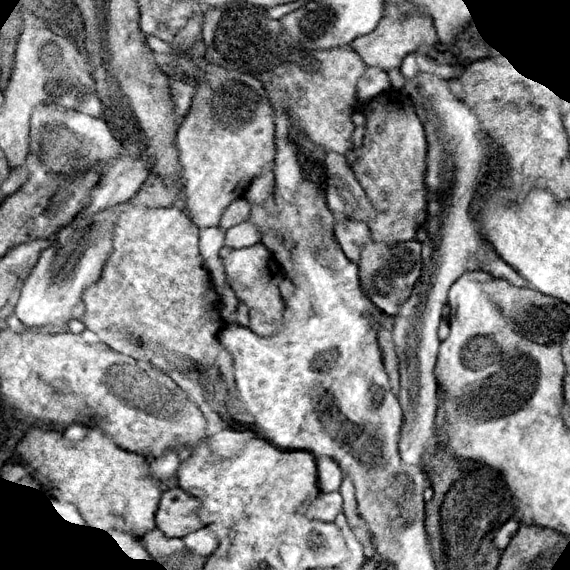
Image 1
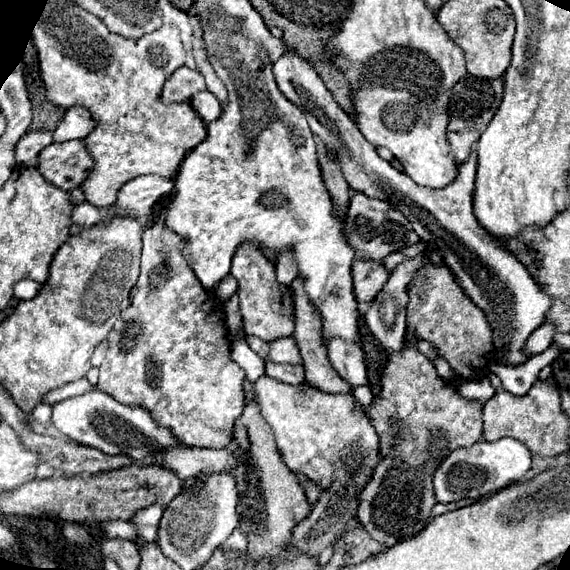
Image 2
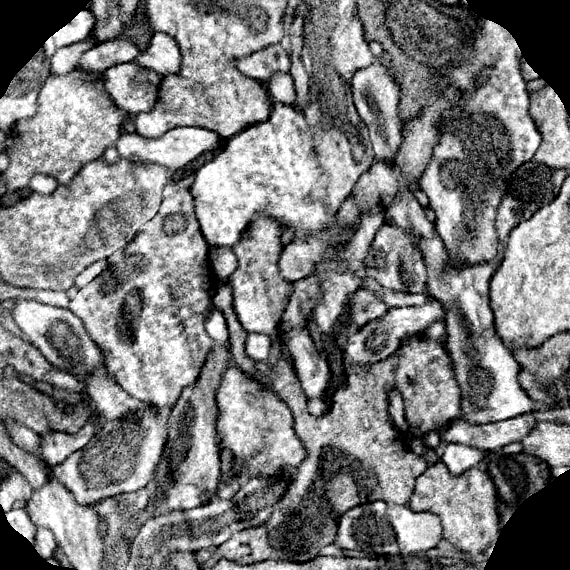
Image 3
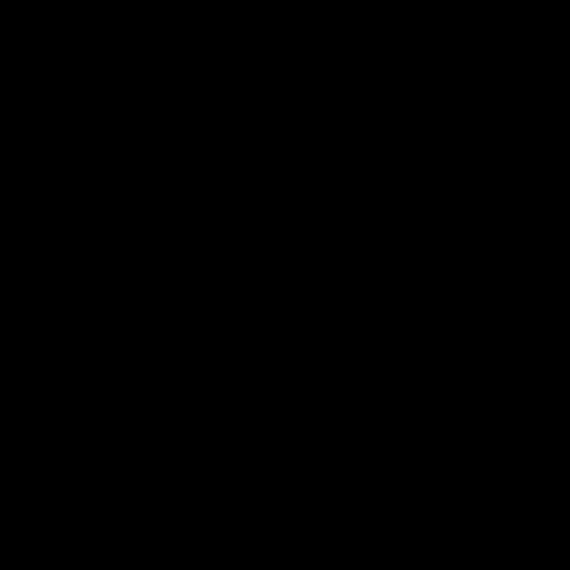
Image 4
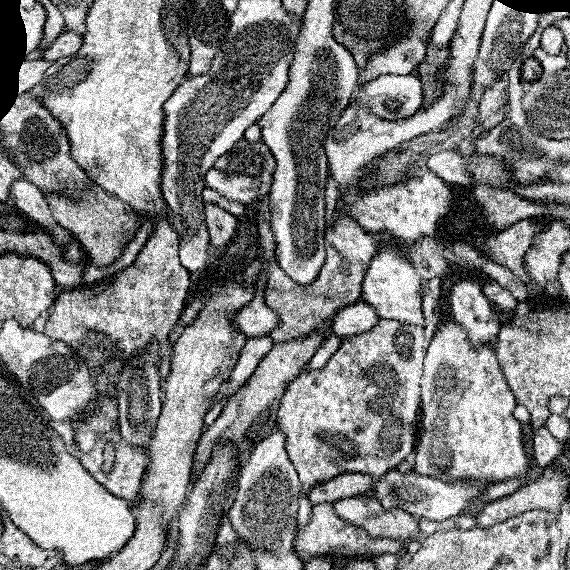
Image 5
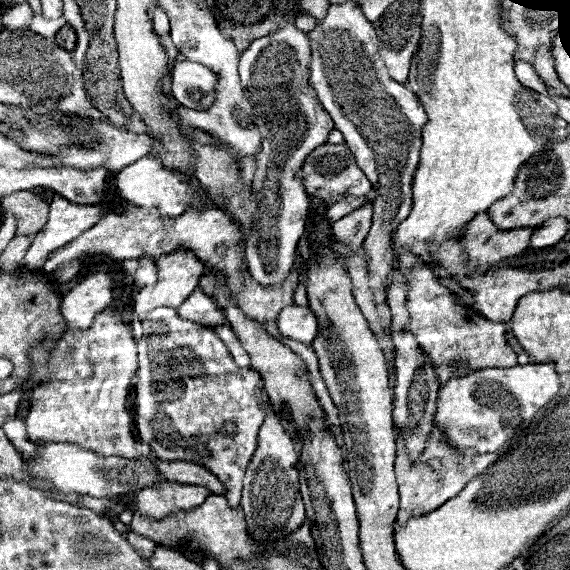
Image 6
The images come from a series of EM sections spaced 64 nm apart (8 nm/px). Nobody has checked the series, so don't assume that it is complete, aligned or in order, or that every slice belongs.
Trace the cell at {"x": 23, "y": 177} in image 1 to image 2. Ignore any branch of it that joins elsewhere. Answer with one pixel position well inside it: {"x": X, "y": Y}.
{"x": 114, "y": 530}

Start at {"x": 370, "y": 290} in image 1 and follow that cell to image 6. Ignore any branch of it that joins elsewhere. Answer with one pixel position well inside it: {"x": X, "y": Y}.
{"x": 331, "y": 173}

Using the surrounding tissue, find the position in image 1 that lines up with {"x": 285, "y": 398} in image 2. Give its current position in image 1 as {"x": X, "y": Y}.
{"x": 217, "y": 194}

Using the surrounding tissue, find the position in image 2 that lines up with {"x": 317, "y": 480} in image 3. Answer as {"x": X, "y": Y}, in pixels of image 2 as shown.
{"x": 391, "y": 452}

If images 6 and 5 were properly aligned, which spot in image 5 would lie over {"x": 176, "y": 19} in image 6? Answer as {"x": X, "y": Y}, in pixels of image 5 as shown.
{"x": 426, "y": 35}

